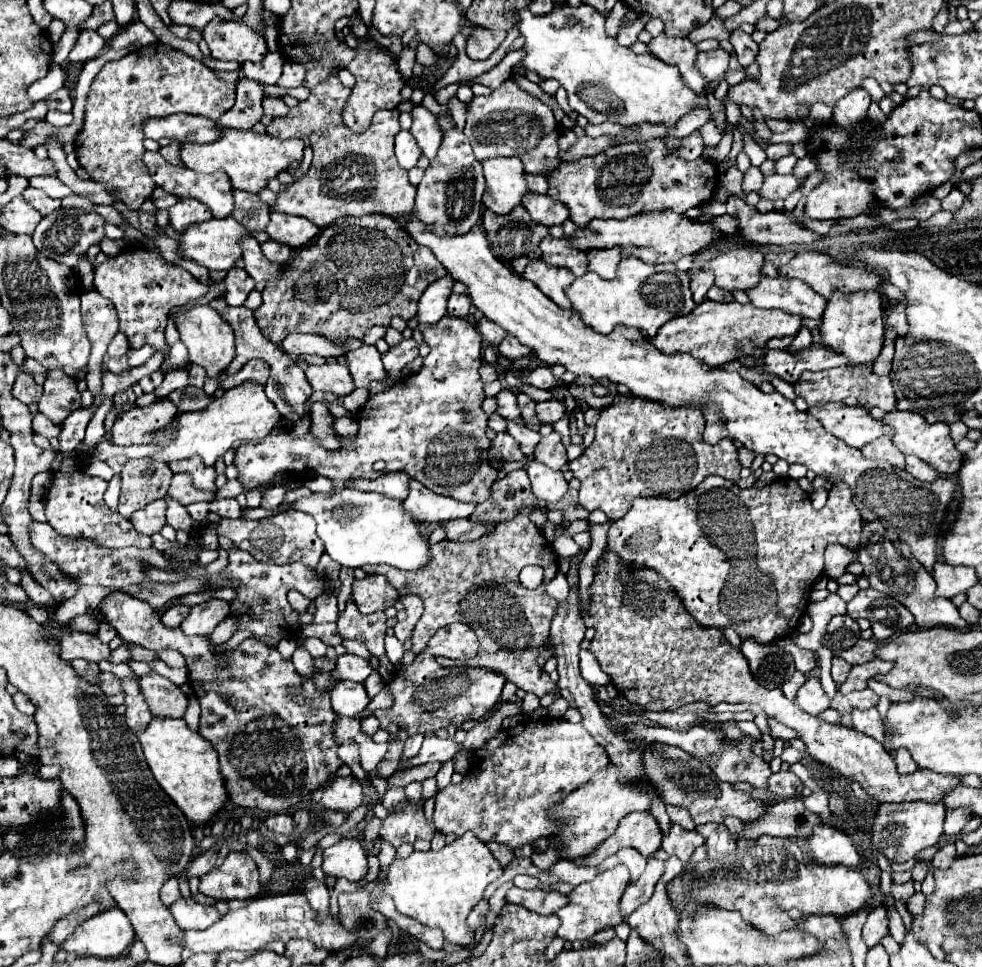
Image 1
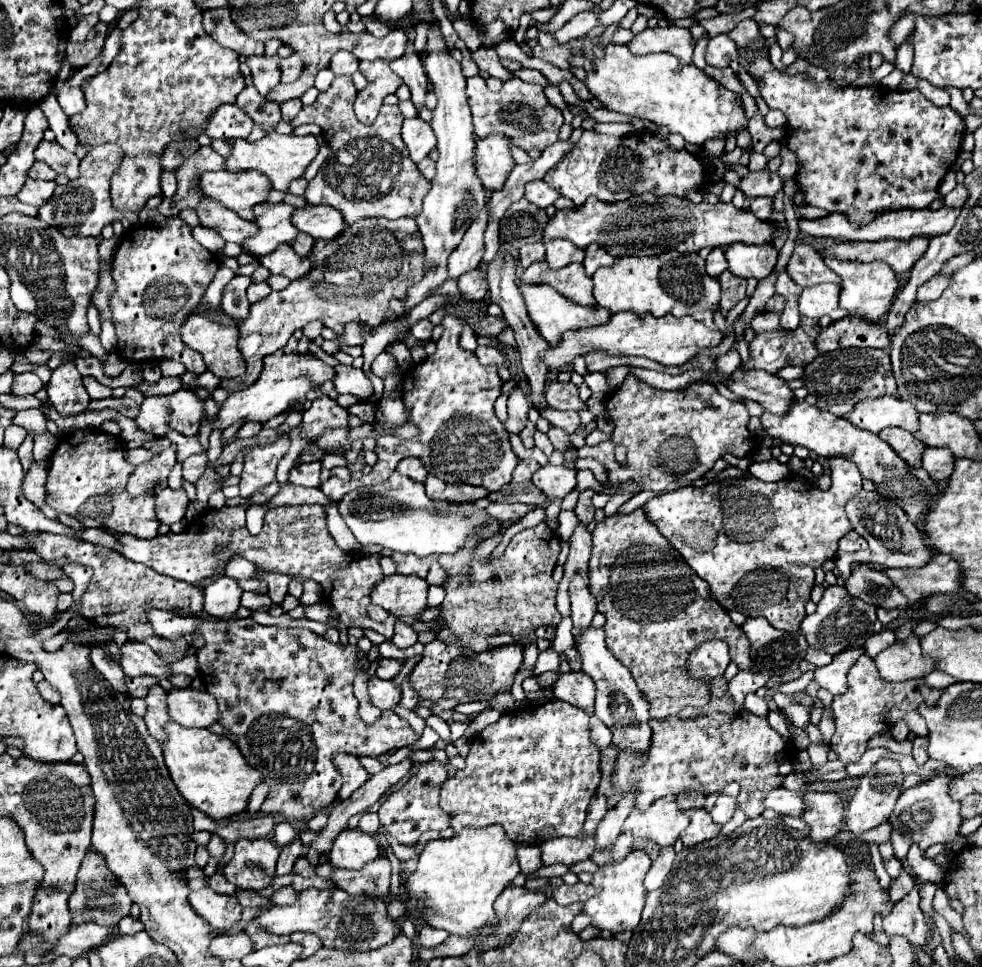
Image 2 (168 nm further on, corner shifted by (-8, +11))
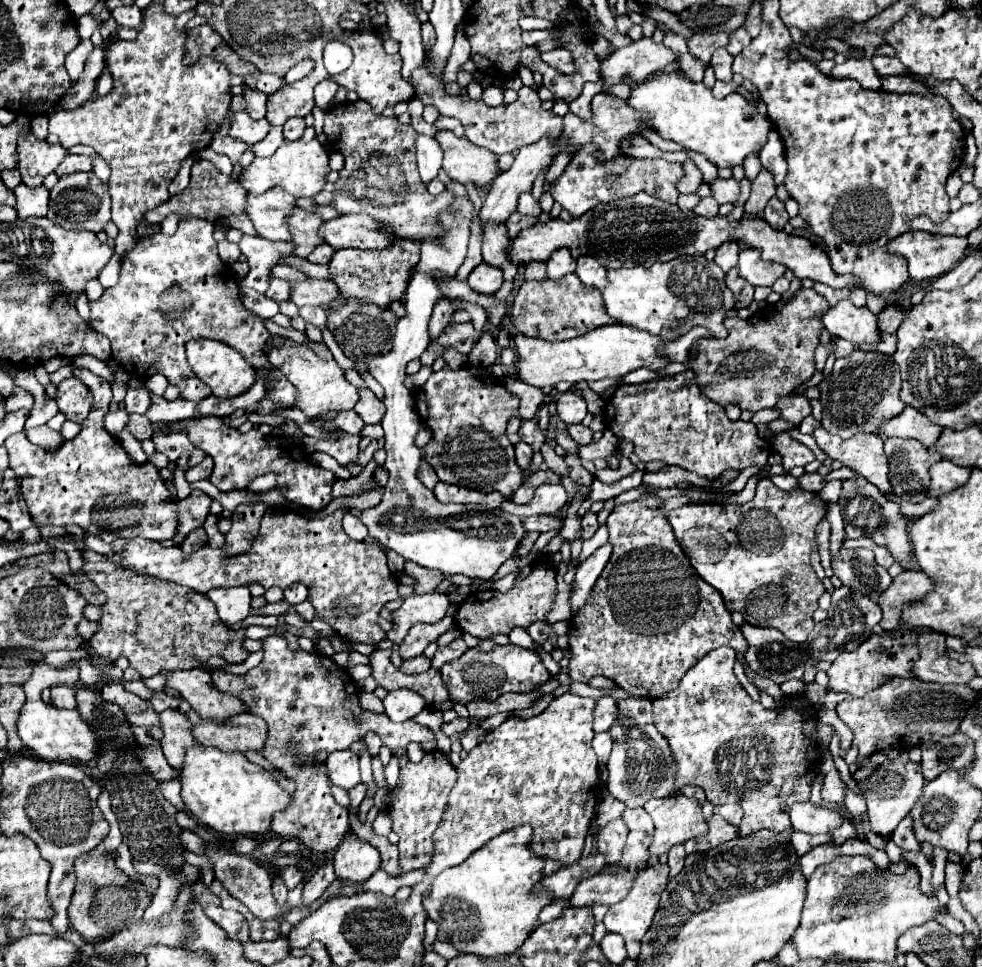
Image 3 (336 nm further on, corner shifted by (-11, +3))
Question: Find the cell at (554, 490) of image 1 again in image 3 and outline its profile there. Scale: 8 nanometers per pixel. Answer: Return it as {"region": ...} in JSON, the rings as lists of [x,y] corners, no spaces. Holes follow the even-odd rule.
{"region":[[[542,484],[540,488],[536,488],[532,502],[528,504],[502,502],[502,510],[526,518],[526,516],[540,516],[540,514],[556,514],[566,504],[568,504],[568,496],[562,484]]]}

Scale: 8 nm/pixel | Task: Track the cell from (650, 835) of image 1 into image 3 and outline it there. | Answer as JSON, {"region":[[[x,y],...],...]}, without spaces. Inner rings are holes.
{"region":[[[670,796],[648,800],[644,810],[652,816],[656,826],[654,842],[650,846],[652,856],[660,856],[672,846],[708,832],[708,824],[702,816],[702,806],[694,798]]]}

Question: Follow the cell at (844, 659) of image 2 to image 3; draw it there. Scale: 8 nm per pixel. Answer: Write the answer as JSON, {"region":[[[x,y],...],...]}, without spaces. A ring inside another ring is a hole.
{"region":[[[902,626],[892,632],[870,636],[860,644],[860,648],[856,648],[856,652],[840,652],[840,656],[832,662],[828,670],[828,676],[830,676],[828,688],[834,692],[846,692],[850,696],[866,696],[868,692],[872,692],[872,688],[878,688],[880,684],[884,684],[884,680],[904,678],[904,676],[910,678],[918,656],[916,638],[918,638],[916,630]]]}

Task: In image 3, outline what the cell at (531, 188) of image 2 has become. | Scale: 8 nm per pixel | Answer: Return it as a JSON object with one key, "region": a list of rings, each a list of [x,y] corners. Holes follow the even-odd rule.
{"region":[[[522,194],[518,198],[518,212],[528,214],[528,216],[540,216],[540,204],[534,200],[532,194]]]}

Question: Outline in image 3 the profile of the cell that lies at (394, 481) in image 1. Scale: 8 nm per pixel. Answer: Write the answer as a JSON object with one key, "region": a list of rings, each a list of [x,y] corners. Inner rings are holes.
{"region":[[[422,460],[422,466],[420,466],[420,480],[422,480],[422,484],[426,486],[426,488],[434,488],[436,486],[436,482],[438,482],[438,476],[436,476],[436,472],[434,472],[434,468],[426,462],[426,460]]]}

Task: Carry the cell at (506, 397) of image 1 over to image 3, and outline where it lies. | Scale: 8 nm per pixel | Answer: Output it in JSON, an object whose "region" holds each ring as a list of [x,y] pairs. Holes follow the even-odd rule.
{"region":[[[520,442],[514,448],[516,448],[516,464],[522,470],[526,470],[530,466],[530,462],[532,462],[532,448],[526,442]]]}

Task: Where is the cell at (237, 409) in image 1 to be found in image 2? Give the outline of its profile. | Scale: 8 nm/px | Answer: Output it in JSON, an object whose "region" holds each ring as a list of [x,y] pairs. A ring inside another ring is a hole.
{"region":[[[277,350],[275,354],[265,356],[263,372],[257,378],[257,382],[253,382],[249,388],[231,392],[225,402],[217,404],[219,406],[217,416],[207,418],[205,422],[211,424],[211,430],[225,430],[225,428],[233,426],[235,422],[259,422],[259,424],[265,424],[273,416],[285,412],[289,408],[291,400],[305,398],[305,394],[311,390],[313,382],[323,384],[325,380],[331,380],[331,378],[333,378],[333,368],[323,364],[313,354],[303,356],[299,352],[285,354],[283,350]]]}

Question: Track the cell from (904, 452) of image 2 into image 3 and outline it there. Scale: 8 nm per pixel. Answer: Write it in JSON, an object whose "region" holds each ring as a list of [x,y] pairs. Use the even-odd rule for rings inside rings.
{"region":[[[886,438],[884,450],[890,468],[890,496],[912,504],[922,502],[928,496],[928,468],[944,456],[930,454],[924,444],[910,438]]]}

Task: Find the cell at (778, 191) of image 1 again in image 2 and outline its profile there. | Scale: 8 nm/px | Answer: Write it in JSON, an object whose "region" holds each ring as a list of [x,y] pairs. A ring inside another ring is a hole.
{"region":[[[759,170],[759,172],[749,172],[745,178],[741,178],[739,190],[751,198],[757,198],[757,196],[773,198],[783,188],[783,182],[785,180],[779,176],[779,172]]]}

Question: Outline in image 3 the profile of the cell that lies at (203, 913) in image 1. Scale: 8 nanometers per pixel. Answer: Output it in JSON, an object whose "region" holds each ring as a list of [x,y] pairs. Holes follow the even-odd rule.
{"region":[[[208,906],[206,910],[206,916],[212,920],[212,922],[216,922],[224,932],[226,932],[226,936],[228,938],[232,938],[232,940],[238,940],[238,942],[248,942],[248,922],[246,922],[246,918],[240,914],[240,912],[232,912],[232,910],[224,910],[224,908],[220,908],[220,906]]]}

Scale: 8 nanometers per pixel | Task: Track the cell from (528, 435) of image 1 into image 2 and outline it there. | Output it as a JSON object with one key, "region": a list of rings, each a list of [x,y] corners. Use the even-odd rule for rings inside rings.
{"region":[[[535,432],[535,446],[545,454],[545,456],[551,456],[553,454],[553,444],[549,442],[549,438],[547,438],[547,434],[543,434],[543,432]]]}

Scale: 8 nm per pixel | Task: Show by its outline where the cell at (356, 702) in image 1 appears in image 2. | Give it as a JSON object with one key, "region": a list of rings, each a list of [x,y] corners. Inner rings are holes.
{"region":[[[369,676],[367,680],[367,692],[371,698],[371,704],[379,710],[389,710],[399,704],[401,692],[395,688],[391,680],[379,680],[377,676]]]}

